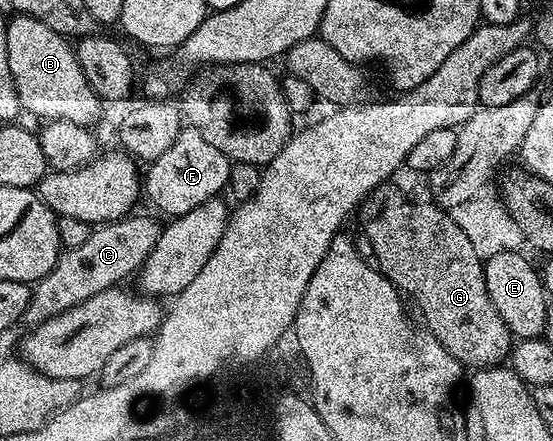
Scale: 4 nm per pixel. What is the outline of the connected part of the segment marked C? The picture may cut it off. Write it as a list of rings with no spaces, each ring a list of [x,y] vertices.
[[[130,215],[121,221],[98,225],[79,247],[64,250],[55,267],[51,267],[51,271],[32,286],[29,306],[25,308],[24,324],[27,323],[29,327],[42,325],[47,319],[91,299],[91,295],[99,295],[99,291],[120,286],[124,277],[132,273],[134,276],[160,239],[163,228],[162,222],[156,221],[156,216],[137,216]]]

